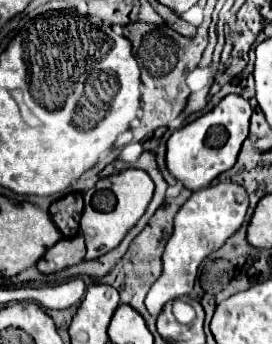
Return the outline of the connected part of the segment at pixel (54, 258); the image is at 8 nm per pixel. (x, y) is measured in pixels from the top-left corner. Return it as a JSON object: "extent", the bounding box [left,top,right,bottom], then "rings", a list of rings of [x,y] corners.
{"extent":[38,236,86,274],"rings":[[[82,236],[62,238],[40,258],[38,270],[44,274],[50,274],[50,272],[58,272],[68,266],[76,266],[84,260],[84,254],[86,254],[86,246],[84,246]]]}

